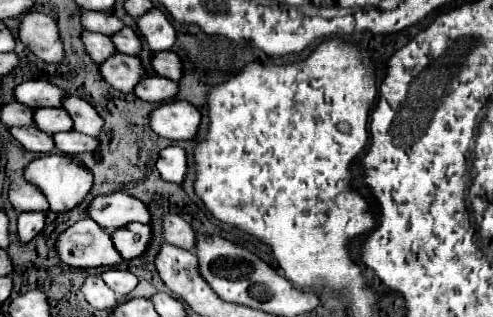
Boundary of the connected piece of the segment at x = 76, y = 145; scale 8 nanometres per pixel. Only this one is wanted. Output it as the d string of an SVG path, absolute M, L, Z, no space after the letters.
M64 131L64 133L56 133L52 135L54 139L54 147L66 155L78 155L84 151L96 151L100 147L100 143L96 141L96 137L86 137L84 133L76 133L76 131Z

